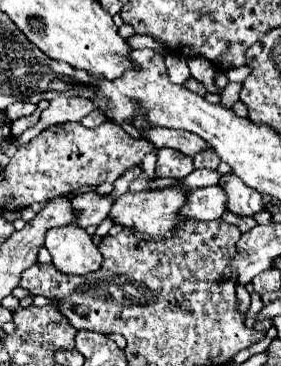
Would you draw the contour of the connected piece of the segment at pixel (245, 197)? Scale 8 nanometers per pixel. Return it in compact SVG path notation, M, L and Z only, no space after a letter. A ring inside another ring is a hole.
M223 175L219 185L225 187L227 195L233 195L227 205L227 209L233 215L253 217L255 213L259 213L263 209L261 195L257 195L257 191L253 191L251 187L245 187L245 183L241 183L241 179L237 179L235 175Z

